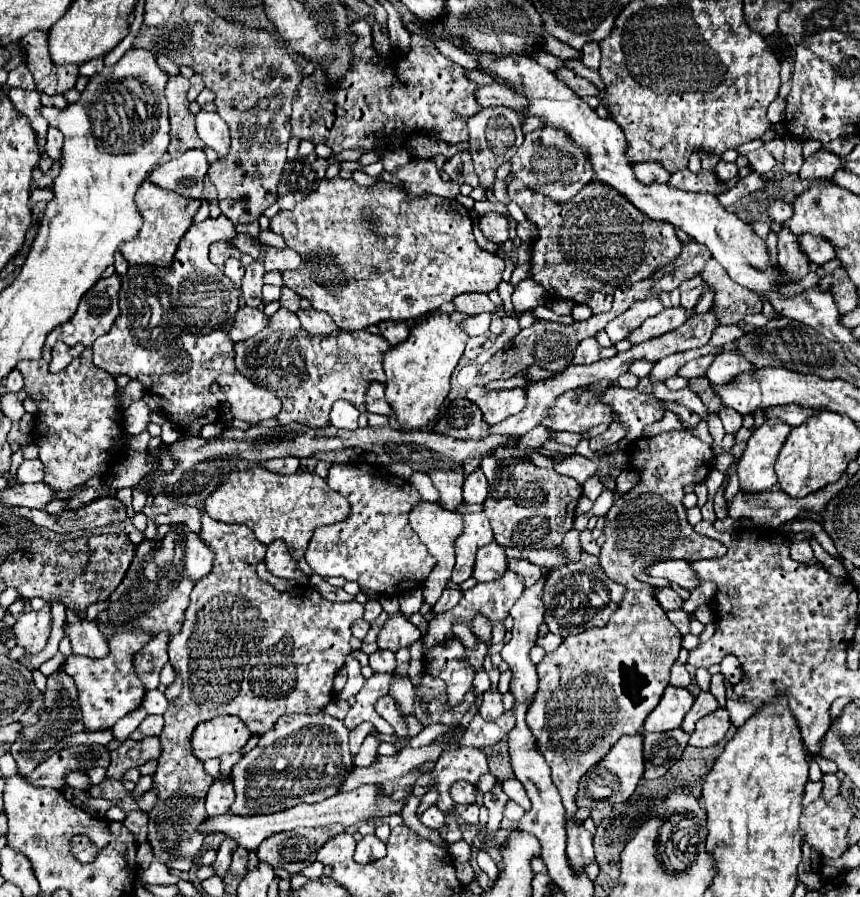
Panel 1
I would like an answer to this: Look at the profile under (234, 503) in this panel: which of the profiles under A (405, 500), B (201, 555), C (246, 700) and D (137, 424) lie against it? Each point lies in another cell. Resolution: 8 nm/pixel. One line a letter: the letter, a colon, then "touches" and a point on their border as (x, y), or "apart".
A: touches (330, 523)
B: apart
C: touches (234, 523)
D: apart

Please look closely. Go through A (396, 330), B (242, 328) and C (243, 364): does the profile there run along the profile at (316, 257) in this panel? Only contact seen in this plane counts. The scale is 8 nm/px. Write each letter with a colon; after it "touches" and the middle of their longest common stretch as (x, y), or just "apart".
A: touches (393, 320)
B: apart
C: touches (352, 330)

